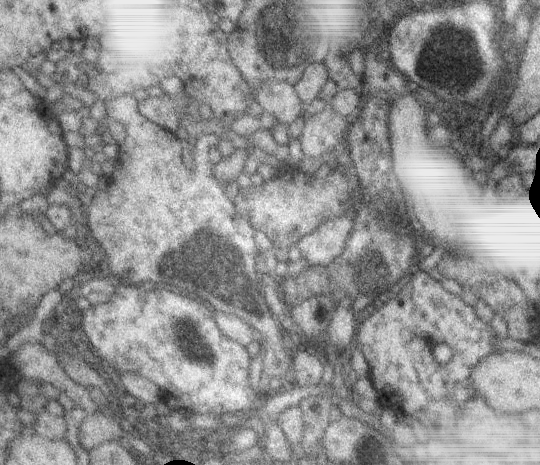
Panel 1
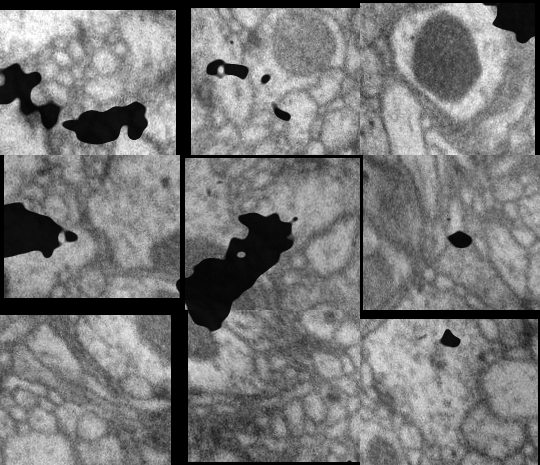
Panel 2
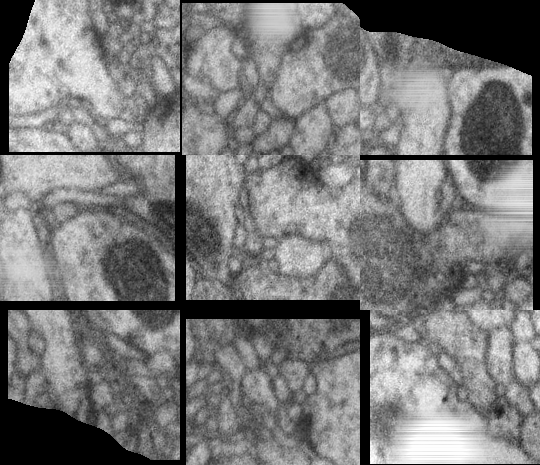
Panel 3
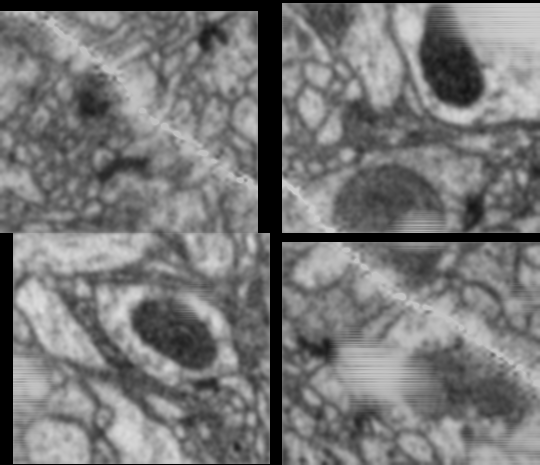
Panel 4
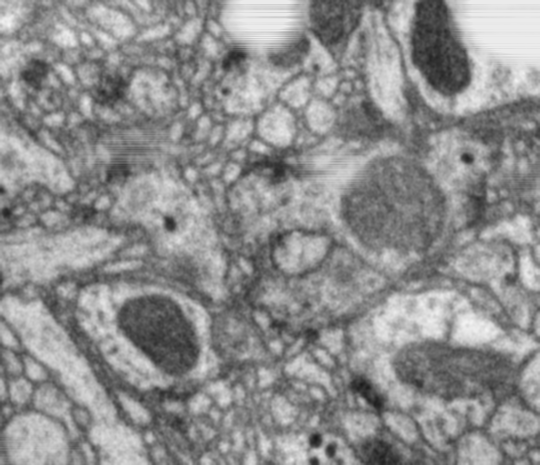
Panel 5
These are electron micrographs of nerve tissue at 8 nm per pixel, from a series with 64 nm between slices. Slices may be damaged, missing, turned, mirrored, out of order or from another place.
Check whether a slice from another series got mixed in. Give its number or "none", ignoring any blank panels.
none

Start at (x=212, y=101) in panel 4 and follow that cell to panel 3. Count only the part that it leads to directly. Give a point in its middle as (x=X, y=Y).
(x=279, y=136)

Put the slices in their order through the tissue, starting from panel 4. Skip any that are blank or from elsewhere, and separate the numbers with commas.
4, 5, 3, 2, 1

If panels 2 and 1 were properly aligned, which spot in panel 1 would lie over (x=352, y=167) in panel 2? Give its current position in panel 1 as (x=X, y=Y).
(x=335, y=180)

